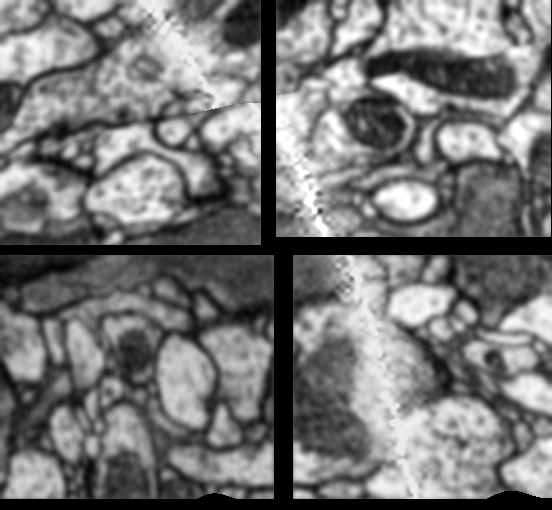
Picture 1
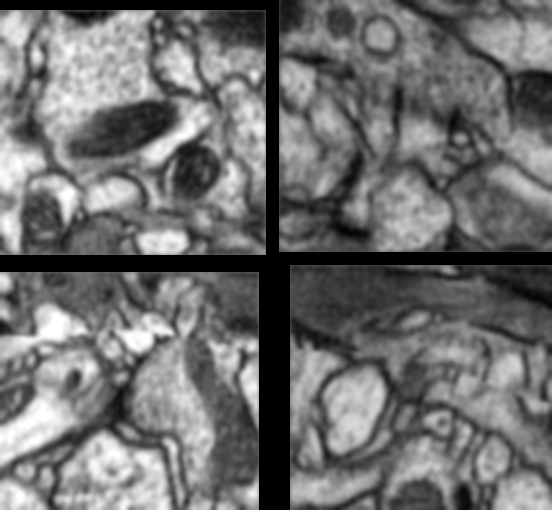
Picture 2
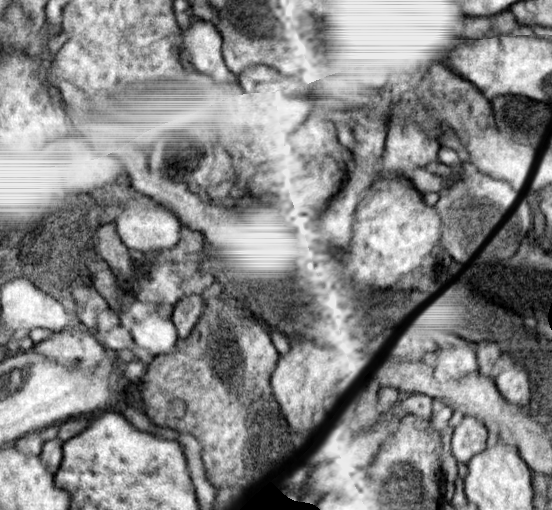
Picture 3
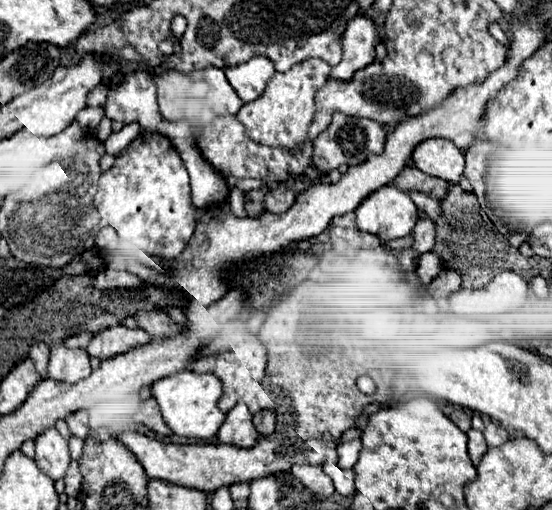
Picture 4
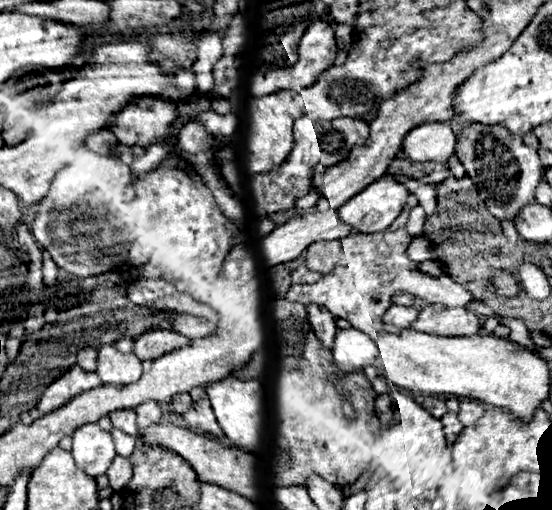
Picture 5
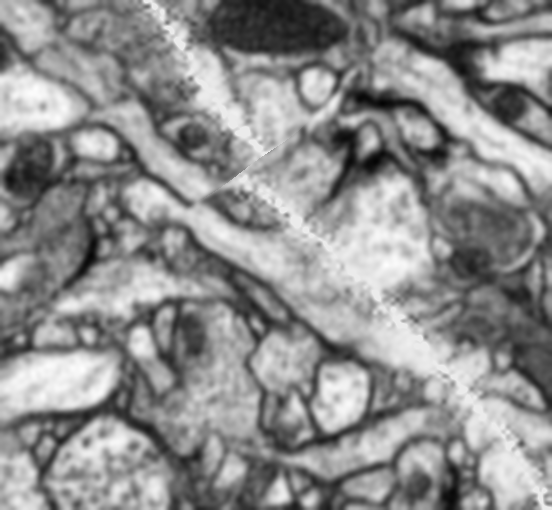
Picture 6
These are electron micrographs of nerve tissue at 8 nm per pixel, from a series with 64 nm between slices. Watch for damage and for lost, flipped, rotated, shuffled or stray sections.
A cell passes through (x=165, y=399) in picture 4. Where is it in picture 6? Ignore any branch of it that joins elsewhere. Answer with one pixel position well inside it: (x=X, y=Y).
(x=342, y=388)

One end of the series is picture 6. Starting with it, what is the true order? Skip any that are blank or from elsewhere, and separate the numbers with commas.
6, 5, 4, 3, 2, 1

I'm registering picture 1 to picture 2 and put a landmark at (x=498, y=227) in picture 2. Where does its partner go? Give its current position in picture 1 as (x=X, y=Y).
(x=33, y=216)

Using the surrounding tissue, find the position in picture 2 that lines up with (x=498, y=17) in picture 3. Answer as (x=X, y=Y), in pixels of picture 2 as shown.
(x=483, y=0)

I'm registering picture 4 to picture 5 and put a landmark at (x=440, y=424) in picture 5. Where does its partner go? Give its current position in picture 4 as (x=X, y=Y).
(x=464, y=438)

